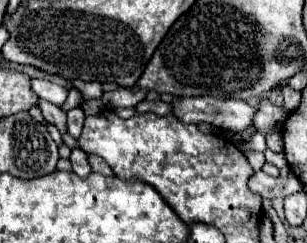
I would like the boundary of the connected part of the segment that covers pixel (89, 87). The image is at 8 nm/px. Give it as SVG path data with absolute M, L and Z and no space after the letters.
M81 80L68 81L78 89L83 97L83 102L88 99L100 99L103 94L102 85L98 82L84 82Z

